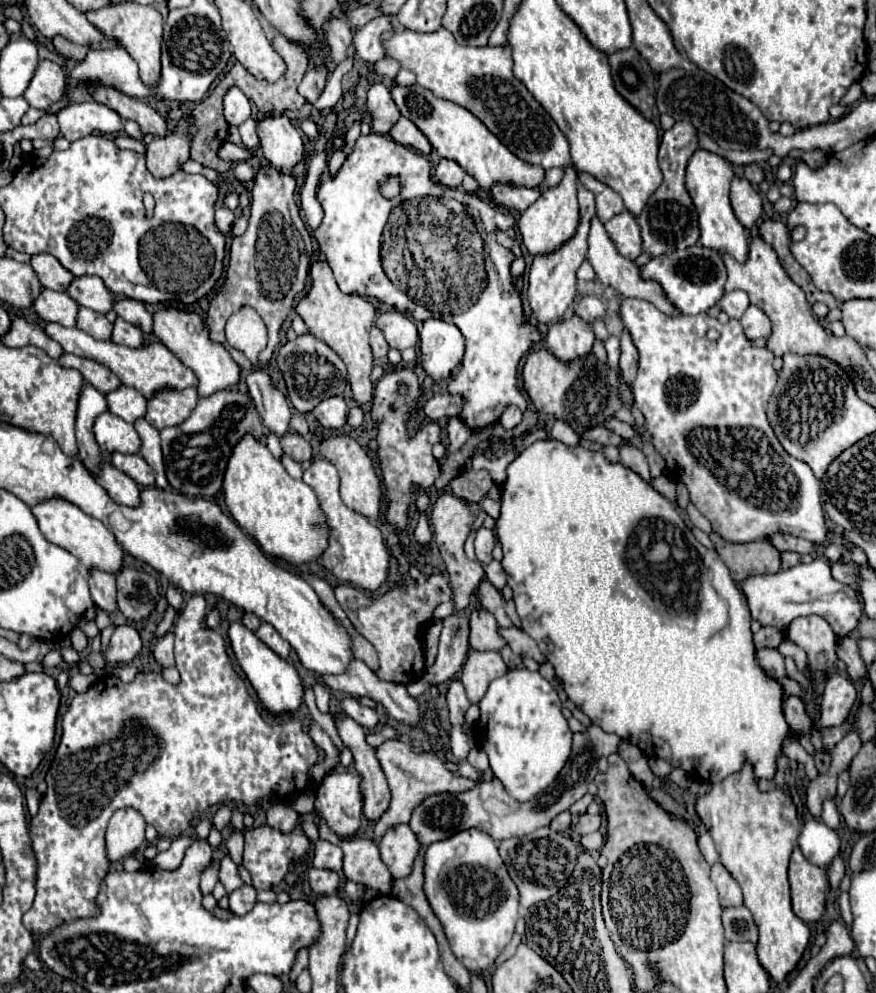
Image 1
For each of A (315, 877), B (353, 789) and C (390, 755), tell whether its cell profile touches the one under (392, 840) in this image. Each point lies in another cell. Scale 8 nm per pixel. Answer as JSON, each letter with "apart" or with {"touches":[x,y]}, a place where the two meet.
{"A":"apart","B":"apart","C":{"touches":[391,828]}}

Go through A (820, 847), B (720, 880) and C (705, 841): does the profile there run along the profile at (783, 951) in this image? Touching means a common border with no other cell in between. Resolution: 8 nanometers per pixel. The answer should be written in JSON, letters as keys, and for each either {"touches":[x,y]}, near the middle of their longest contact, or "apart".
{"A":{"touches":[799,833]},"B":{"touches":[734,880]},"C":{"touches":[713,843]}}

